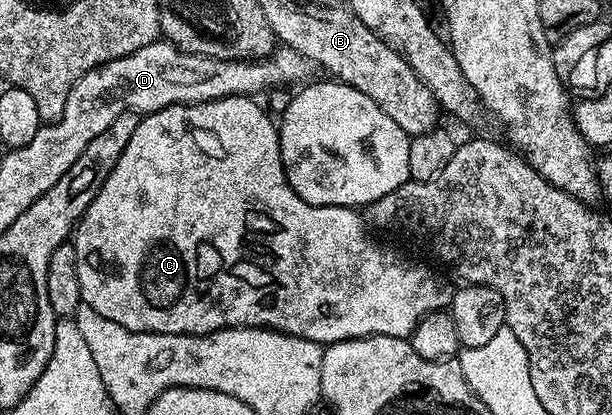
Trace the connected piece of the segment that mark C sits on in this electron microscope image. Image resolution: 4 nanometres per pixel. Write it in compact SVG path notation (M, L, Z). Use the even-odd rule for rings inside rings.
M224 97L218 101L204 101L198 105L172 105L154 113L146 113L138 120L135 135L131 135L131 143L127 143L127 147L123 147L123 155L119 155L119 163L115 163L115 167L111 171L111 175L107 175L99 195L95 195L95 199L91 199L87 211L81 216L81 220L77 222L71 234L71 244L75 247L75 267L79 271L79 291L81 292L82 302L95 307L95 311L99 311L99 315L103 315L103 319L111 319L111 323L119 323L119 327L127 327L131 331L139 331L140 333L190 333L196 337L201 337L204 333L213 333L216 329L239 329L242 327L247 329L274 329L287 335L319 341L322 346L332 345L335 341L346 341L356 337L374 337L375 335L409 339L415 331L416 325L429 312L448 310L453 304L454 286L449 286L431 266L424 265L421 261L412 261L411 258L404 257L399 250L388 249L387 246L373 241L372 235L374 236L374 234L367 228L364 216L356 208L347 205L312 205L303 199L299 199L299 195L295 195L295 191L287 183L287 175L281 162L281 135L278 122L274 118L272 121L265 114L264 107L256 105L255 102L256 100L253 97Z

